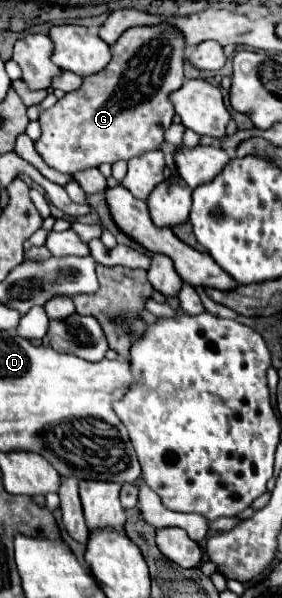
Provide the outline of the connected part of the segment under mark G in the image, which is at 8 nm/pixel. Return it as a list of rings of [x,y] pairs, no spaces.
[[[165,22],[147,28],[135,26],[119,36],[119,42],[115,42],[115,50],[111,46],[111,52],[111,62],[99,74],[83,78],[81,88],[67,92],[53,108],[43,110],[39,116],[41,136],[35,142],[35,150],[43,158],[43,162],[57,172],[73,176],[79,170],[95,168],[105,162],[113,164],[117,160],[129,160],[139,154],[157,150],[165,142],[165,132],[169,130],[175,116],[175,110],[167,96],[183,84],[183,34],[179,34],[175,26]]]

